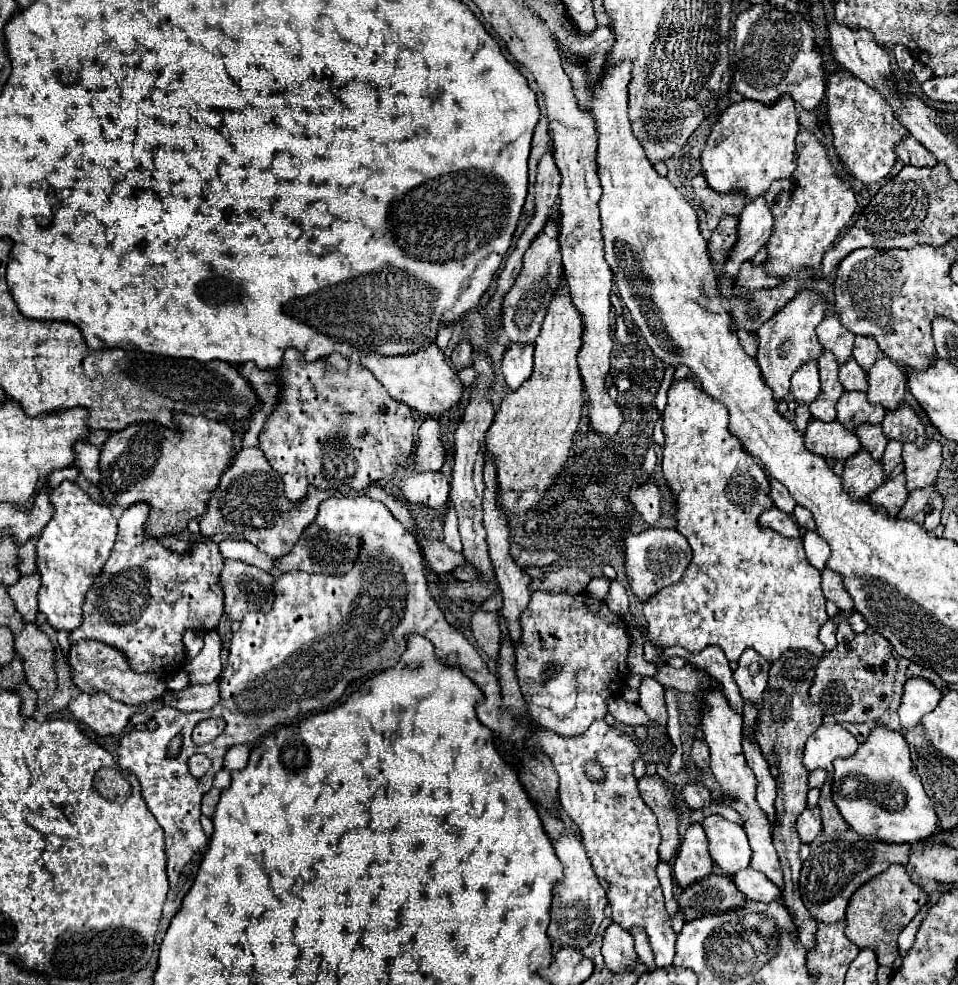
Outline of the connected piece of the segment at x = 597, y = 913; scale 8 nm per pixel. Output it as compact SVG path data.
M563 831L557 841L553 841L555 853L563 863L563 881L553 887L553 901L551 901L551 923L547 929L547 935L551 941L559 941L563 947L575 947L583 949L587 947L603 921L603 909L607 905L607 897L603 887L599 885L597 875L593 875L593 867L589 863L589 857L585 855L585 847L581 839L573 831Z

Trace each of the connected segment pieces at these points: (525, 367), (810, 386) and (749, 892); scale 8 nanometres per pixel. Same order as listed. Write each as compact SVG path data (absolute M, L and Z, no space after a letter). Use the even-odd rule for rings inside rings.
M509 343L503 355L503 377L509 387L519 387L533 371L533 345Z
M807 361L791 377L791 393L797 403L811 403L819 393L817 361Z
M751 867L739 871L731 877L733 877L735 887L739 887L739 891L743 895L747 895L747 899L769 903L769 901L775 901L781 897L781 891L765 875L761 875L759 871L753 871Z

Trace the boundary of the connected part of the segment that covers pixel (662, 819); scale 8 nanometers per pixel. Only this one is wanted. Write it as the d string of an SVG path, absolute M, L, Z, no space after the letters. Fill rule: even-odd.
M659 775L655 777L641 777L639 779L639 793L649 805L649 809L657 815L659 831L661 831L661 845L659 845L659 857L665 863L671 863L677 847L679 847L679 833L677 833L677 813L675 813L675 801L669 789L665 787L663 779Z

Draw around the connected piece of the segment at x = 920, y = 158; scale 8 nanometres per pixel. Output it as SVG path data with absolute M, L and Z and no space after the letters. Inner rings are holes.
M911 135L897 145L897 157L905 163L905 165L917 165L917 167L935 167L937 159L925 149L921 147L921 143L917 143Z

